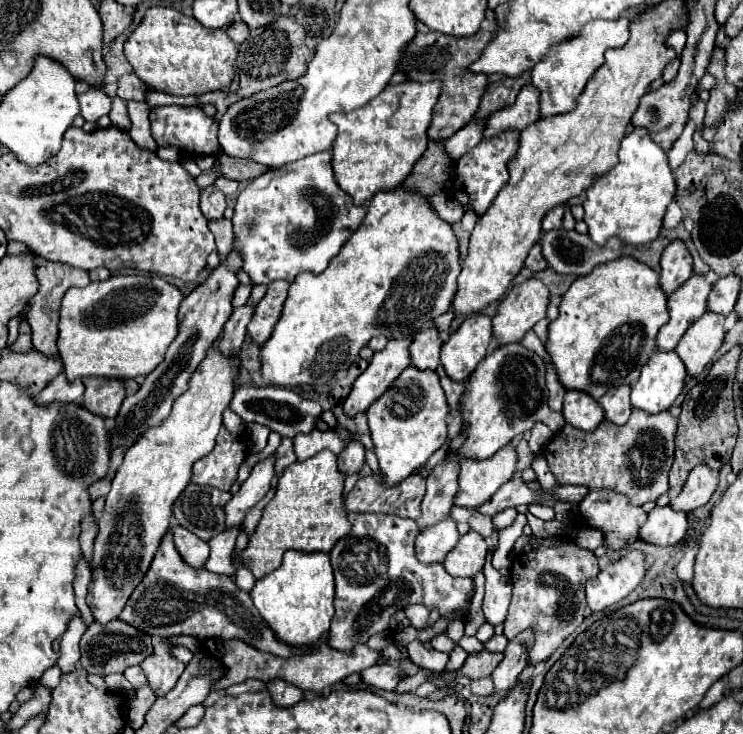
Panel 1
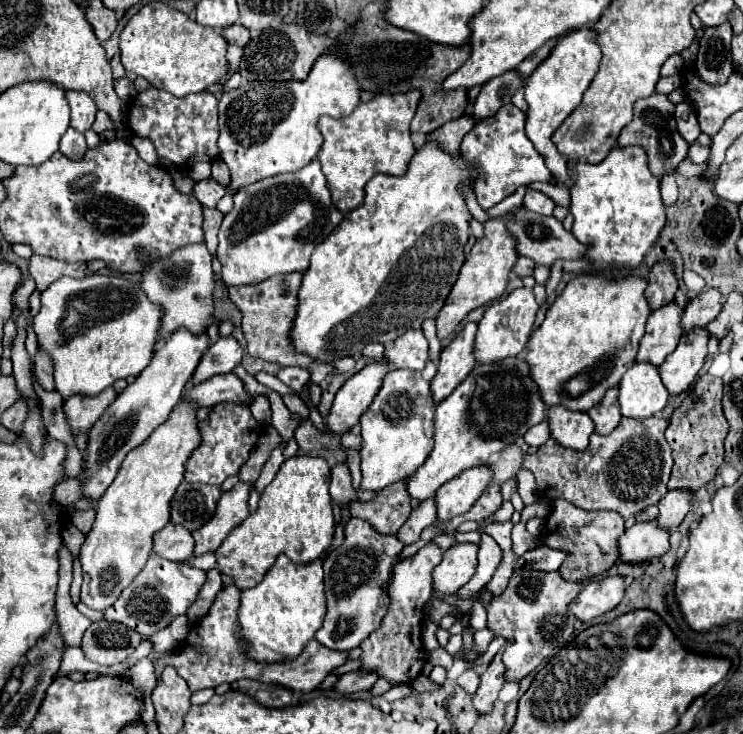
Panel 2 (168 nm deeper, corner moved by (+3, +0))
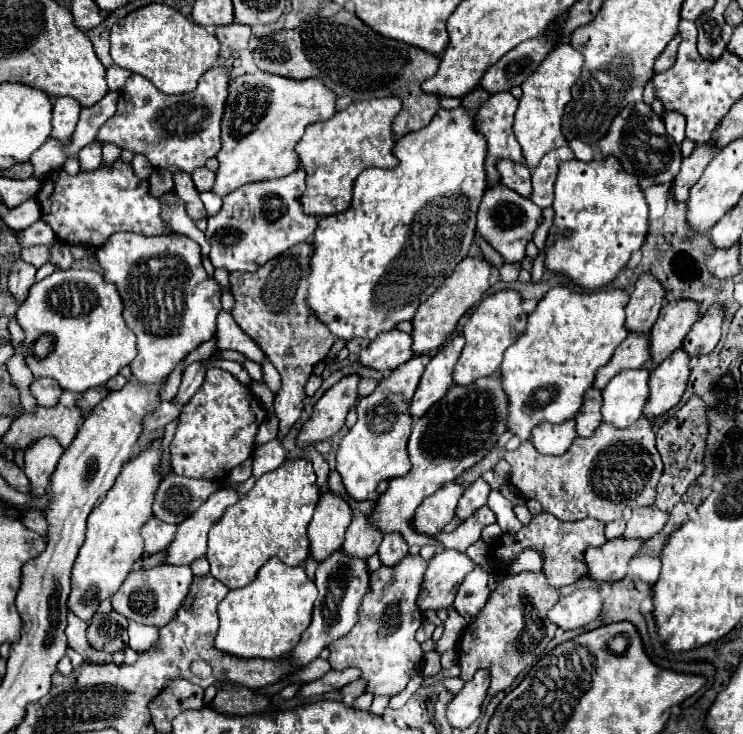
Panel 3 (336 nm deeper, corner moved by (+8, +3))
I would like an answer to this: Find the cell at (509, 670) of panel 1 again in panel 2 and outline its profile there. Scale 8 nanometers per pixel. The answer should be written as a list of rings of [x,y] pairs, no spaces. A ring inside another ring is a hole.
[[[497,654],[487,670],[481,674],[479,690],[473,696],[473,706],[479,714],[487,714],[493,710],[493,702],[497,700],[499,690],[505,684],[505,664],[501,662],[501,654]]]

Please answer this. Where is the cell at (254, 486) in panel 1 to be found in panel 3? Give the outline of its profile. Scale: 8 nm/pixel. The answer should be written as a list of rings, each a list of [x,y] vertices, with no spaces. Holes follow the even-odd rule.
[[[218,489],[214,491],[204,505],[200,505],[184,523],[178,523],[176,539],[164,549],[164,563],[168,565],[190,565],[196,557],[206,555],[208,531],[214,523],[218,523],[226,511],[226,507],[238,501],[238,493],[234,489]]]

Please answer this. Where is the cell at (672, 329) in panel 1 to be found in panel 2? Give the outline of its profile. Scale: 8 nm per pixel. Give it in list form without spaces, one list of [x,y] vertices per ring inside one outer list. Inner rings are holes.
[[[673,300],[649,316],[647,332],[641,340],[637,362],[651,362],[655,366],[663,364],[665,356],[677,348],[677,342],[683,336],[681,326],[683,310],[685,306]]]

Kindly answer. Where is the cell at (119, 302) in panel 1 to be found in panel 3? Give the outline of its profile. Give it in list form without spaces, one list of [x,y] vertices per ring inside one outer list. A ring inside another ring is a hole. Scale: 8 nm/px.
[[[90,269],[56,271],[34,283],[28,299],[16,311],[16,321],[24,331],[22,351],[34,379],[52,377],[66,391],[84,393],[90,387],[104,385],[136,357],[136,335],[122,319],[120,293]],[[42,335],[50,337],[52,347],[44,359],[38,359],[32,345]]]

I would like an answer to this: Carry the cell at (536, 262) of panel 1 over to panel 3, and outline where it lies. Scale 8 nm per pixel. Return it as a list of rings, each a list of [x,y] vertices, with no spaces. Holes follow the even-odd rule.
[[[504,263],[500,267],[500,279],[502,281],[516,281],[518,279],[518,273],[520,273],[520,263]]]

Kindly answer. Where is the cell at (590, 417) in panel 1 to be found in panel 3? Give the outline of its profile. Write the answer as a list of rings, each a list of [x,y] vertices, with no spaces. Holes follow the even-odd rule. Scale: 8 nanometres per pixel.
[[[574,419],[564,421],[560,425],[540,423],[532,429],[532,435],[530,435],[532,445],[544,455],[562,455],[562,453],[566,453],[574,439],[576,439]]]

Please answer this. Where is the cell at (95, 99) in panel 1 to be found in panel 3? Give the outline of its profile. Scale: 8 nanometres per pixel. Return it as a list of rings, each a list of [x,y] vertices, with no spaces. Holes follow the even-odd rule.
[[[58,97],[54,101],[54,111],[52,111],[52,139],[58,141],[68,141],[76,129],[78,117],[80,117],[80,103],[72,97]]]

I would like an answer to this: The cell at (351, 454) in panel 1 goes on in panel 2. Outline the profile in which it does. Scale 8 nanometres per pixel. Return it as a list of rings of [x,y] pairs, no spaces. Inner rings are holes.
[[[341,462],[341,464],[335,464],[331,468],[331,498],[337,502],[337,504],[347,504],[351,500],[357,498],[355,490],[351,490],[351,470],[347,466],[347,462]]]

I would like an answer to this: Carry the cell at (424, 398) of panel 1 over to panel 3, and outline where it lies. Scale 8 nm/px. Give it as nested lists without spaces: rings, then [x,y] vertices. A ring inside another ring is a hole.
[[[418,355],[408,363],[402,363],[398,369],[392,371],[388,379],[378,383],[372,395],[362,397],[358,401],[358,421],[342,437],[336,453],[336,471],[342,477],[344,491],[354,501],[372,499],[372,495],[376,495],[376,487],[380,481],[400,477],[410,471],[406,445],[412,429],[412,415],[408,413],[408,405],[414,397],[414,391],[420,383],[420,377],[428,361],[428,355]]]

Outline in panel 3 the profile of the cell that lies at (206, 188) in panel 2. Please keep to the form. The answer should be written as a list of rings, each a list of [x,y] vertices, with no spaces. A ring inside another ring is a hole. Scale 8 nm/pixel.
[[[198,167],[194,173],[192,173],[192,179],[194,179],[194,185],[196,189],[202,193],[202,191],[210,191],[210,187],[214,185],[214,173],[206,167]]]

